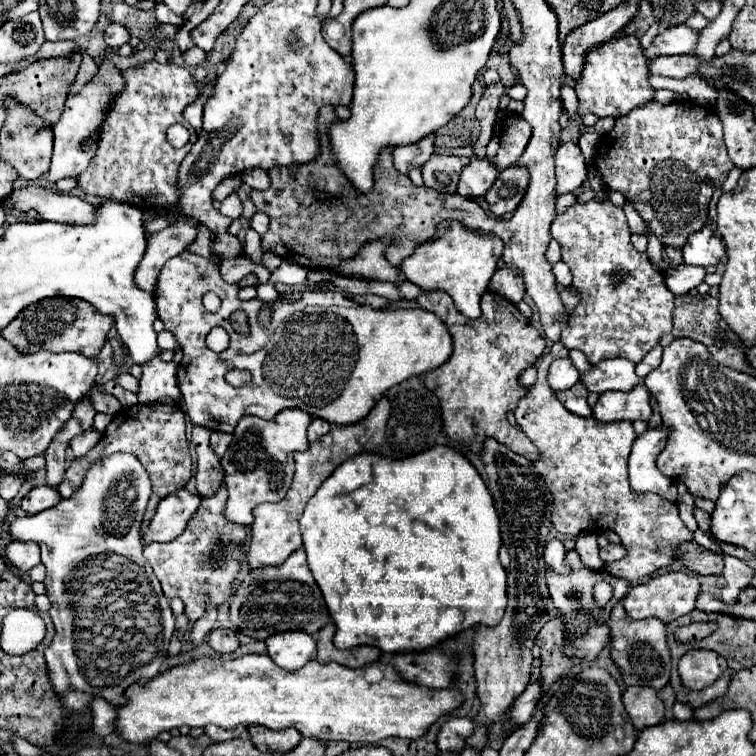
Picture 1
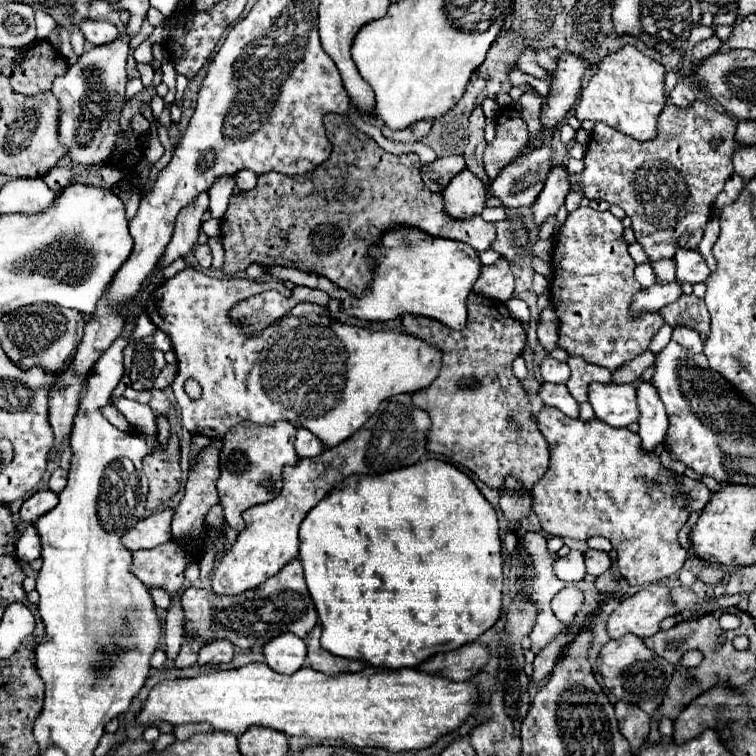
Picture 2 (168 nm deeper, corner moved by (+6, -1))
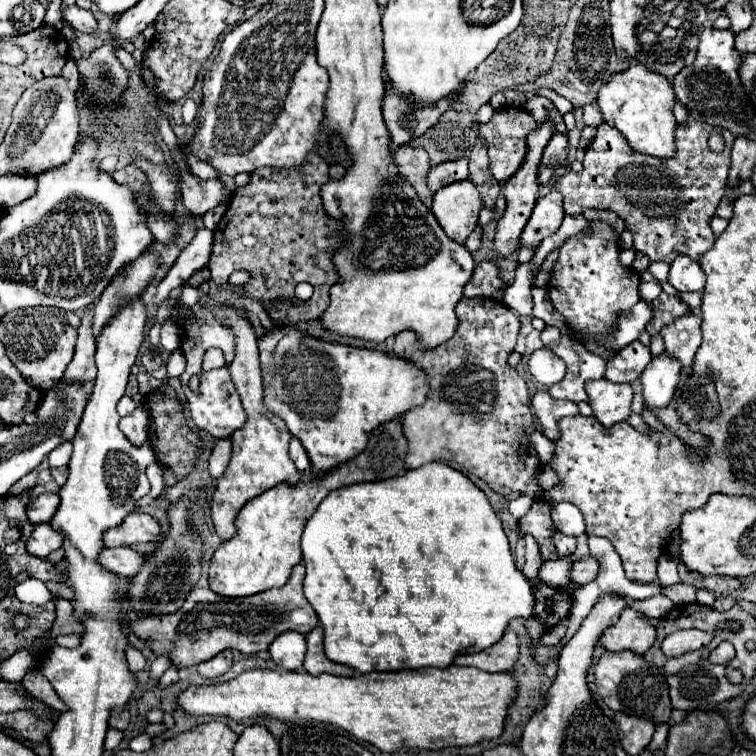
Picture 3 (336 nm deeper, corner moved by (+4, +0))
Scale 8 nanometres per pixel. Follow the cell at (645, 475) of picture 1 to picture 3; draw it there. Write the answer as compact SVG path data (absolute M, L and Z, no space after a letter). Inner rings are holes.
M666 354L652 358L652 362L642 372L640 382L644 408L650 412L666 408L680 382L680 364Z

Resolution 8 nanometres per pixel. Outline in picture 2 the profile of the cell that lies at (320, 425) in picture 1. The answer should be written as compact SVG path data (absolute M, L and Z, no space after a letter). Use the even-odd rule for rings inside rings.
M304 427L298 429L298 435L296 435L296 441L294 441L294 447L296 447L296 455L298 459L304 459L304 457L318 457L322 453L322 443L318 441L318 437L314 437L310 431L306 431Z

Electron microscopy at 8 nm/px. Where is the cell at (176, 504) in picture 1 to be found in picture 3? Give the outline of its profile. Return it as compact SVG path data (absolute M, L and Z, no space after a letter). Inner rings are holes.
M142 512L130 514L120 526L116 526L116 528L108 530L108 534L104 534L104 544L108 548L150 544L150 542L160 542L160 540L162 540L160 522Z

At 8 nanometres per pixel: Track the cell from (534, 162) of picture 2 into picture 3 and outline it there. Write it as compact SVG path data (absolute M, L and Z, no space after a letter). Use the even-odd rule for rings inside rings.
M556 132L548 142L548 146L544 148L544 154L540 160L540 170L538 170L540 186L548 184L562 170L562 164L566 158L568 158L568 136Z

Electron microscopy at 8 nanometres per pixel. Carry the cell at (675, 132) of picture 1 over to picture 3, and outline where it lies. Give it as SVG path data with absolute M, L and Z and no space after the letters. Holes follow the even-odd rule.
M688 116L684 124L676 126L676 154L662 160L632 150L614 126L602 122L586 148L584 170L578 174L564 174L554 188L564 198L566 214L582 214L584 208L606 208L616 212L628 222L634 234L634 248L648 254L650 260L670 264L678 254L686 254L698 262L714 244L710 218L726 192L734 140L730 130L706 126L706 122L696 122L696 118ZM712 132L724 136L726 148L722 152L712 152L708 148L706 142Z

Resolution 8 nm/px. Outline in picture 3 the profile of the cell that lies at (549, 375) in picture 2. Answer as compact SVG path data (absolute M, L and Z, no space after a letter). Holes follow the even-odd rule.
M540 348L540 350L536 350L536 352L530 356L530 360L528 360L528 368L530 368L532 376L534 376L540 384L544 384L544 386L548 386L548 388L550 388L552 384L560 382L560 380L564 378L564 374L566 374L564 362L562 362L556 354L552 354L550 348Z

